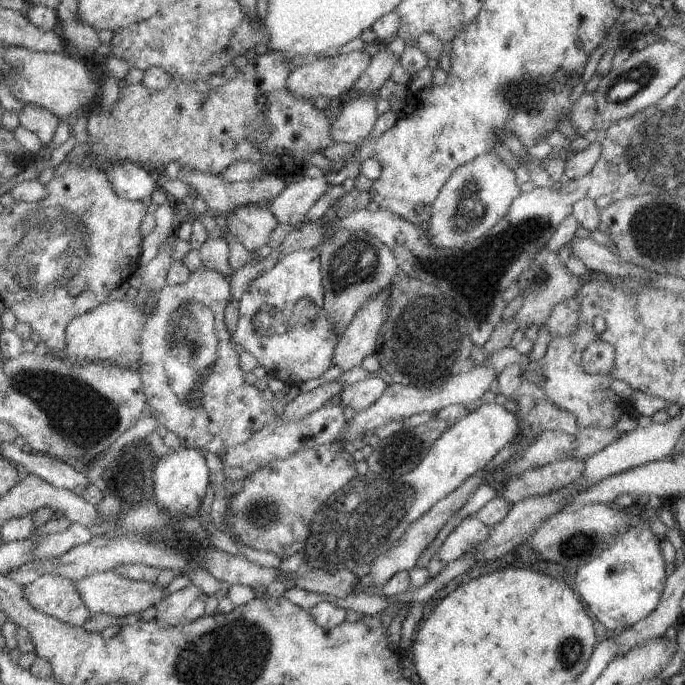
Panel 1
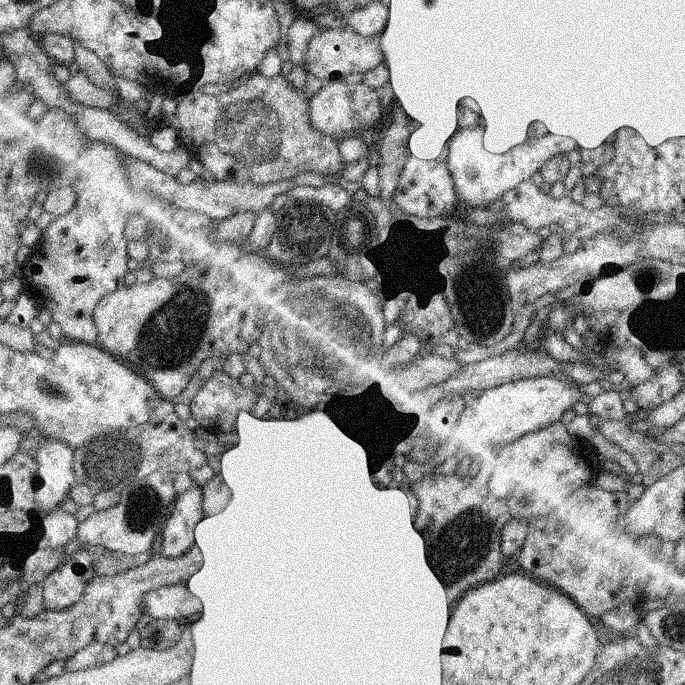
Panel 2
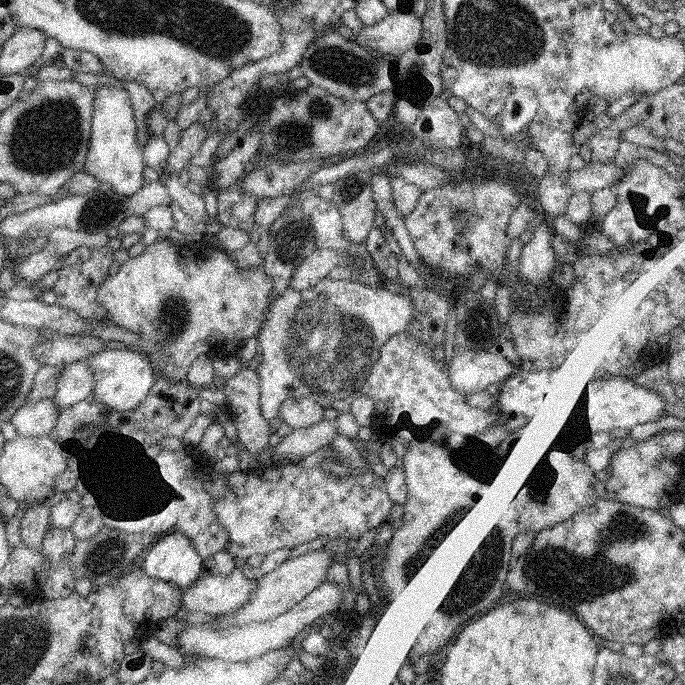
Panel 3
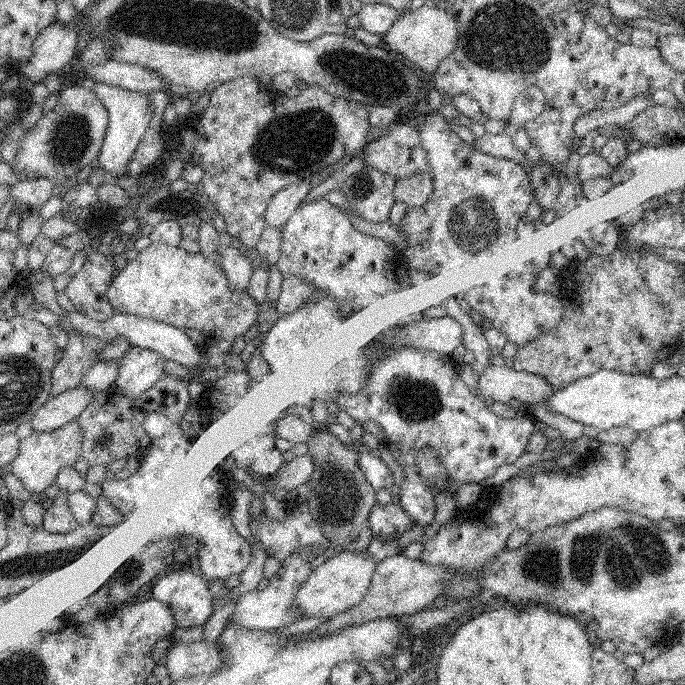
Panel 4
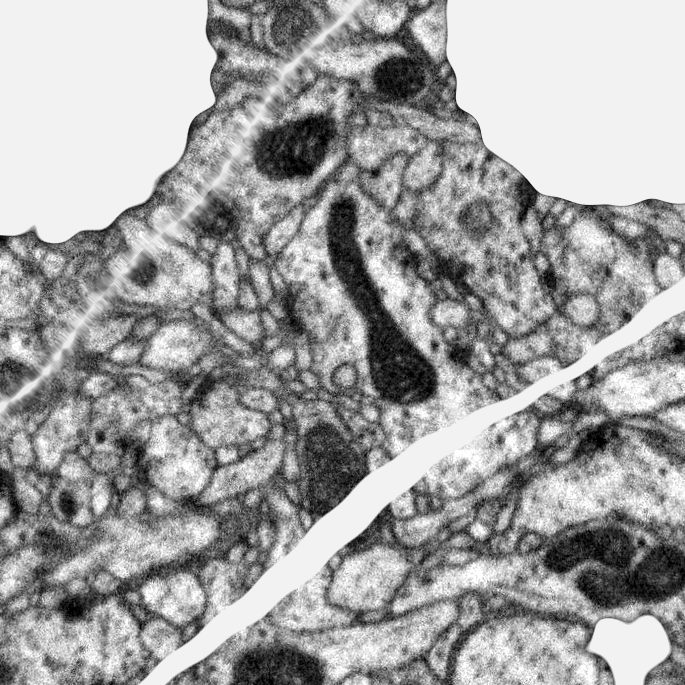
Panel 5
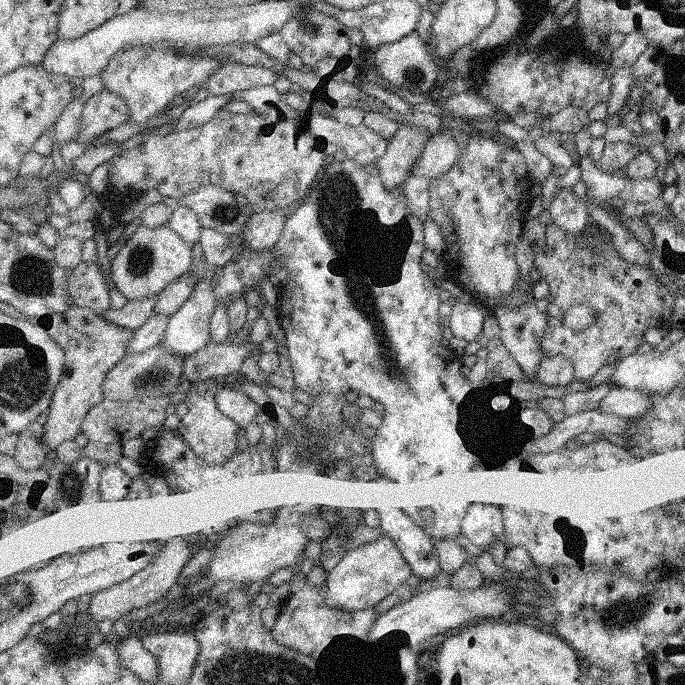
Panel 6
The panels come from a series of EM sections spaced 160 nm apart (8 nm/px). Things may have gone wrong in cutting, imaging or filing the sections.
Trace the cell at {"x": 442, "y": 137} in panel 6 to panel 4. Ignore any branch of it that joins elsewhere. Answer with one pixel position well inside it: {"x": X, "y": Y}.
{"x": 413, "y": 190}

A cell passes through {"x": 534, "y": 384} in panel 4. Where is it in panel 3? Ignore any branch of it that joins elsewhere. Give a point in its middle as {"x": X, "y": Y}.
{"x": 472, "y": 371}

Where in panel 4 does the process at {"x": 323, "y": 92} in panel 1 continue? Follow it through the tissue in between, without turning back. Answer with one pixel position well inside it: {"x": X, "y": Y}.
{"x": 426, "y": 37}

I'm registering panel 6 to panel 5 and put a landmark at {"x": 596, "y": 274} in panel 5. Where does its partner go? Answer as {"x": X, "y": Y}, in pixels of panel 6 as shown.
{"x": 597, "y": 277}

